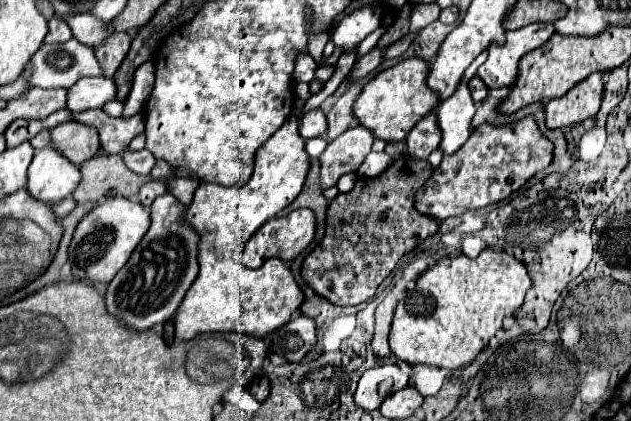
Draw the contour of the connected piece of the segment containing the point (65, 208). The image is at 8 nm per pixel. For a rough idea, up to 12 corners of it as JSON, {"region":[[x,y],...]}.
{"region":[[72,196],[53,205],[58,219],[67,216],[75,208]]}

